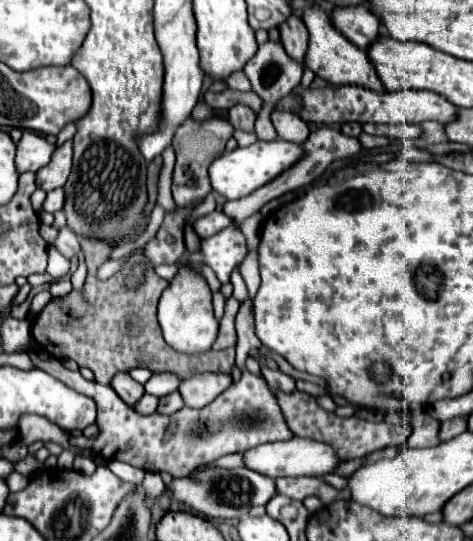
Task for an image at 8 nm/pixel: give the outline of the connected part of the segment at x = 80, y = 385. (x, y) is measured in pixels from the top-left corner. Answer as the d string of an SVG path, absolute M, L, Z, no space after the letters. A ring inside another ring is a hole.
M29 352L33 364L47 374L59 378L69 388L89 396L97 404L97 424L99 434L95 438L70 435L69 444L93 450L93 454L105 460L123 460L131 466L151 470L151 472L171 472L173 478L189 476L195 468L215 462L217 458L233 452L251 450L265 442L279 442L293 438L287 428L285 418L277 406L277 400L265 380L251 372L243 372L237 384L231 384L223 394L219 394L211 404L201 410L183 408L171 416L165 414L139 414L121 398L111 386L103 386L95 380L85 380L79 372L71 372L57 358L41 360L35 352Z

